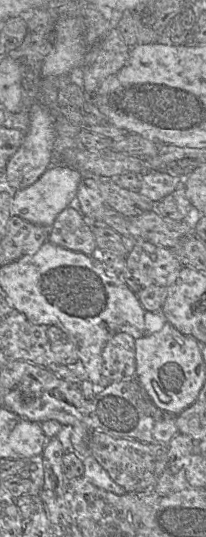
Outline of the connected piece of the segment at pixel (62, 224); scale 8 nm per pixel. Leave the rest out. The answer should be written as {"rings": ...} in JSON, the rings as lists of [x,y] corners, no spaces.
{"rings":[[[72,204],[56,217],[50,228],[49,241],[68,250],[93,257],[98,250],[94,233],[86,218]]]}

